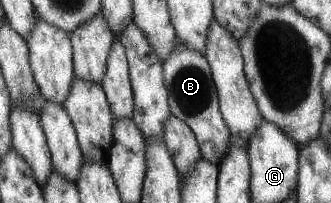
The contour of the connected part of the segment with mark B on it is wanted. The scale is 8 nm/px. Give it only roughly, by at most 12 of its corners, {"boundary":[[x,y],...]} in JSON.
{"boundary":[[176,39],[162,63],[170,114],[219,165],[229,134],[204,55]]}

